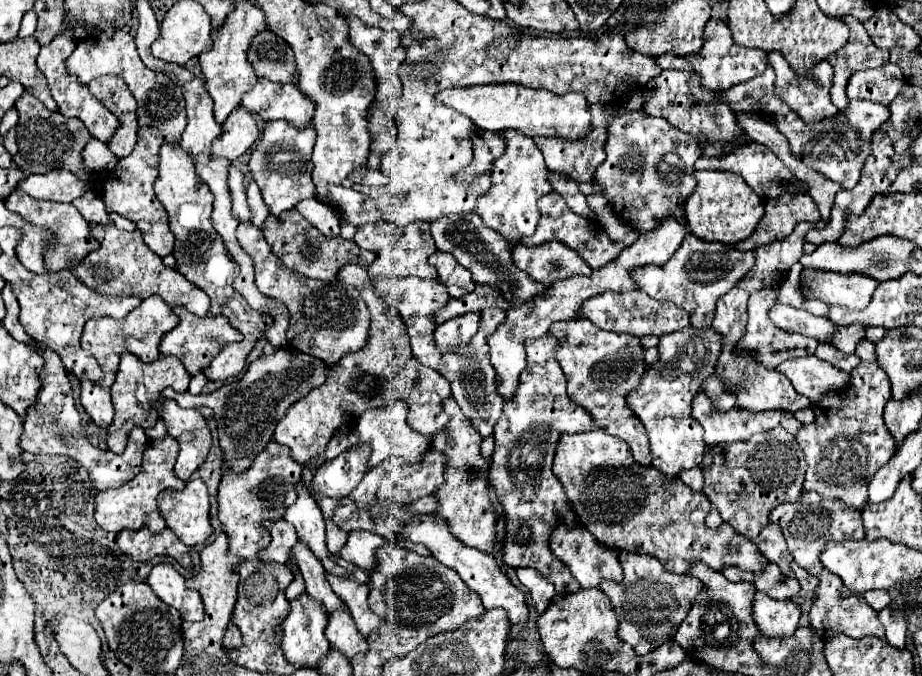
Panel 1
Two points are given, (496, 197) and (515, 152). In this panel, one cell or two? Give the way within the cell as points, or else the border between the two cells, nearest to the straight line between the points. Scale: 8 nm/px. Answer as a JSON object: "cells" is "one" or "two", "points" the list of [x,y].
{"cells":"one","points":[[507,190],[513,161]]}

